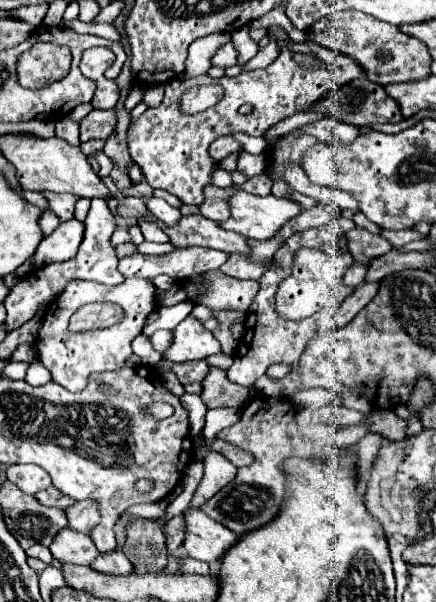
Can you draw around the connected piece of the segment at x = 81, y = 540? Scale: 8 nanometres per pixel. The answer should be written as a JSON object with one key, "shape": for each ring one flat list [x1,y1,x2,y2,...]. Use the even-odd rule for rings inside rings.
{"shape":[[67,527,57,533,57,537,49,545,49,549,57,561,73,563,73,565,91,565,93,559,97,559,97,555,99,555,99,551,89,535,77,533]]}

